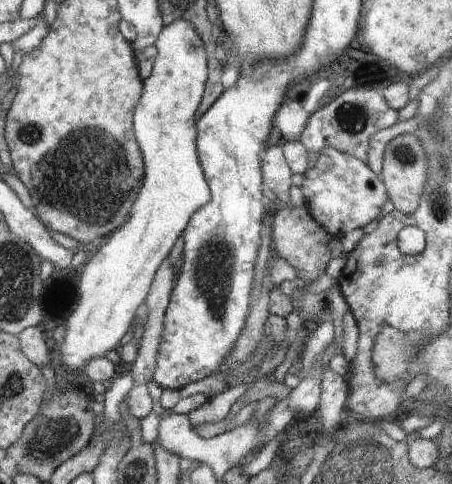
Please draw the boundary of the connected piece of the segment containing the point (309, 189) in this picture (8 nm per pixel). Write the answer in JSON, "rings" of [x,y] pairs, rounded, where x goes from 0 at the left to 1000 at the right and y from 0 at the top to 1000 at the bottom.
{"rings":[[[737,304],[710,308],[706,324],[697,329],[697,341],[673,360],[666,388],[675,409],[673,424],[692,444],[692,452],[743,494],[785,473],[801,473],[827,452],[836,452],[843,430],[861,409],[847,374],[814,341]]]}

